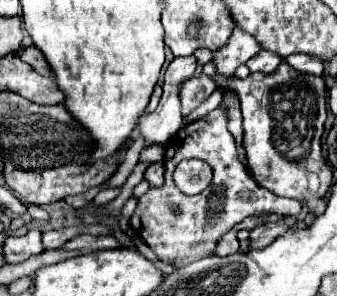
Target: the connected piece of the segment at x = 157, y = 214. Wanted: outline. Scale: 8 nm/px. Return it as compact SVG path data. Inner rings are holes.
M215 108L207 116L189 122L183 126L169 142L165 150L165 186L151 188L147 194L139 198L137 210L131 216L131 228L139 232L139 236L151 246L157 258L175 268L187 266L189 262L215 256L215 248L223 234L227 234L235 224L243 222L247 216L257 212L273 212L279 216L297 216L301 212L301 204L293 198L281 198L273 192L257 186L257 182L249 176L247 168L237 158L237 144L233 134L229 134L225 122L225 110ZM183 158L201 158L213 168L213 182L205 192L197 196L185 196L173 184L173 170ZM179 206L181 214L175 216L169 208Z

